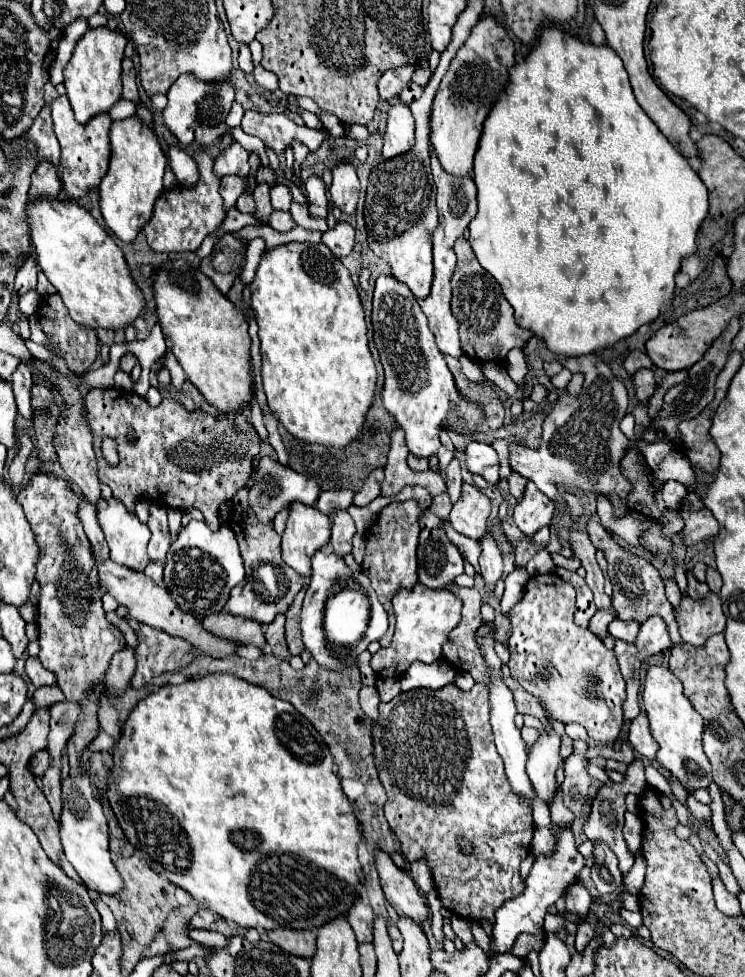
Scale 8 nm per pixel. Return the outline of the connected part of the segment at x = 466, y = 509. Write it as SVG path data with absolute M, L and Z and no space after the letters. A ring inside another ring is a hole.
M463 482L461 498L451 508L449 522L459 534L469 536L473 540L479 540L487 532L489 512L491 512L489 498L473 484Z

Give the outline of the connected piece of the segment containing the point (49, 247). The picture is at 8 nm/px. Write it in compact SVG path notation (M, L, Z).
M35 198L27 200L25 214L29 224L29 240L37 252L39 268L55 286L57 294L63 298L63 304L69 310L69 316L77 324L117 330L129 326L139 316L139 310L143 310L143 294L129 274L129 266L123 258L121 248L83 206L79 206L75 200L63 202L61 198Z

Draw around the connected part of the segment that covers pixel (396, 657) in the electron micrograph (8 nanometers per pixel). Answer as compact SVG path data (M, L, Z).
M415 584L411 590L399 590L393 598L395 634L389 648L379 648L371 658L371 668L379 678L399 678L413 662L433 664L441 658L441 646L447 642L449 632L461 620L461 600L447 588L431 590Z

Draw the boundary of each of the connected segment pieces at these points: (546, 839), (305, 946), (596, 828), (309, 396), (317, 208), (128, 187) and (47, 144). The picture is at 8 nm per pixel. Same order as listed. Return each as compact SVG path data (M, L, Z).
M535 828L533 842L531 842L533 856L549 854L553 850L553 844L555 844L555 838L553 838L553 832L549 828Z
M275 928L267 932L269 940L279 948L301 956L311 958L315 954L315 934L311 930L293 930L293 928Z
M607 782L597 790L591 802L591 814L583 824L589 840L603 840L619 858L619 870L627 874L633 866L633 856L627 854L623 840L623 814L625 814L625 786Z
M289 242L289 244L281 244L275 246L271 250L265 250L259 266L255 270L255 278L249 284L251 288L251 308L255 312L255 322L259 326L259 340L261 340L261 378L263 378L263 390L267 396L267 404L271 408L271 412L277 416L277 420L299 440L305 442L323 442L325 446L347 446L351 440L357 438L361 426L363 426L363 418L365 418L365 410L369 410L373 394L375 394L375 380L377 380L377 370L375 370L375 362L373 356L369 352L369 340L367 340L367 326L365 326L365 314L363 314L363 306L359 302L359 294L355 290L355 284L349 276L349 270L343 266L343 262L331 254L331 250L325 244L311 244L311 242Z
M311 176L305 182L305 196L309 202L309 212L313 216L327 216L327 196L325 196L325 184L321 176Z
M137 116L113 122L109 130L109 142L111 142L109 172L99 186L101 212L105 224L119 240L133 242L139 230L149 222L153 214L153 204L157 196L163 192L163 174L167 158L165 152L161 150L159 138L153 132L153 128L143 124Z
M45 104L39 112L39 116L35 118L33 126L29 128L27 136L35 142L37 146L37 154L39 160L49 160L51 164L59 166L59 142L55 138L53 132L53 120L51 120L51 108Z

